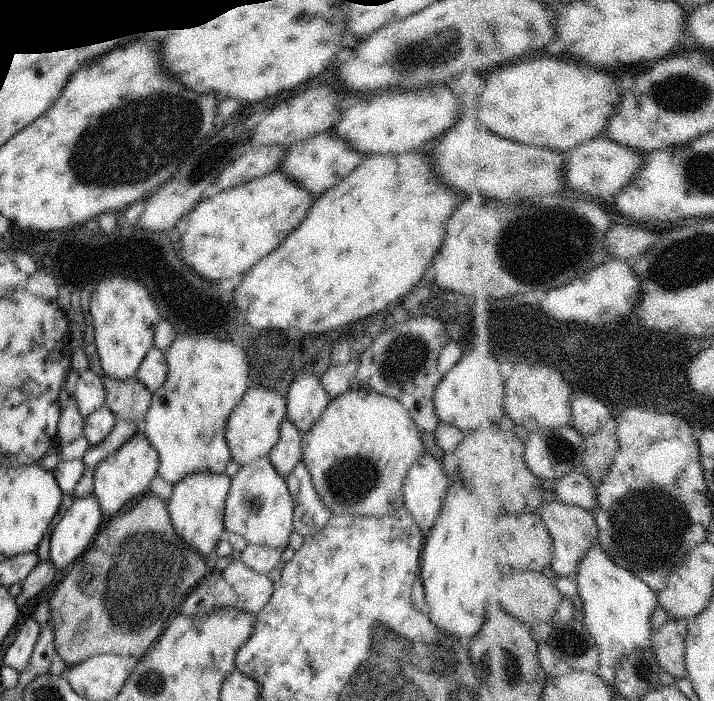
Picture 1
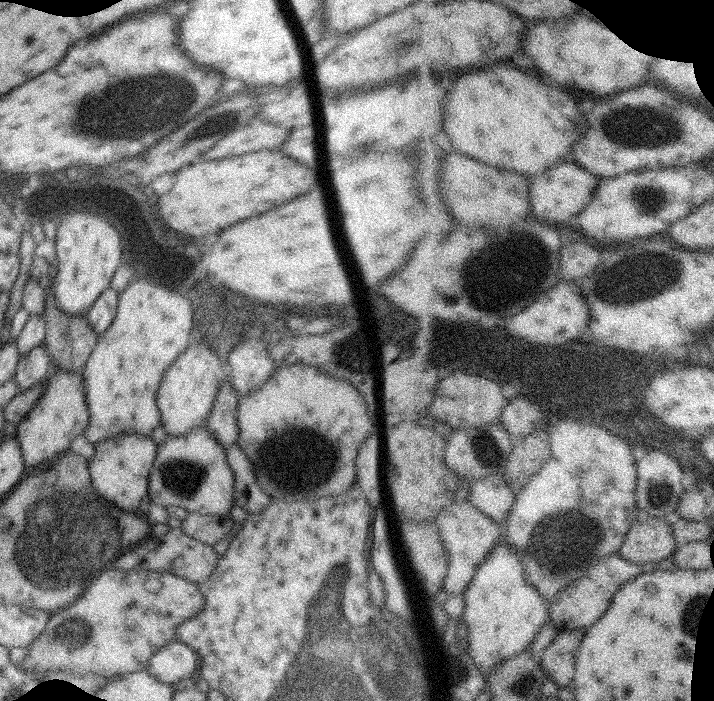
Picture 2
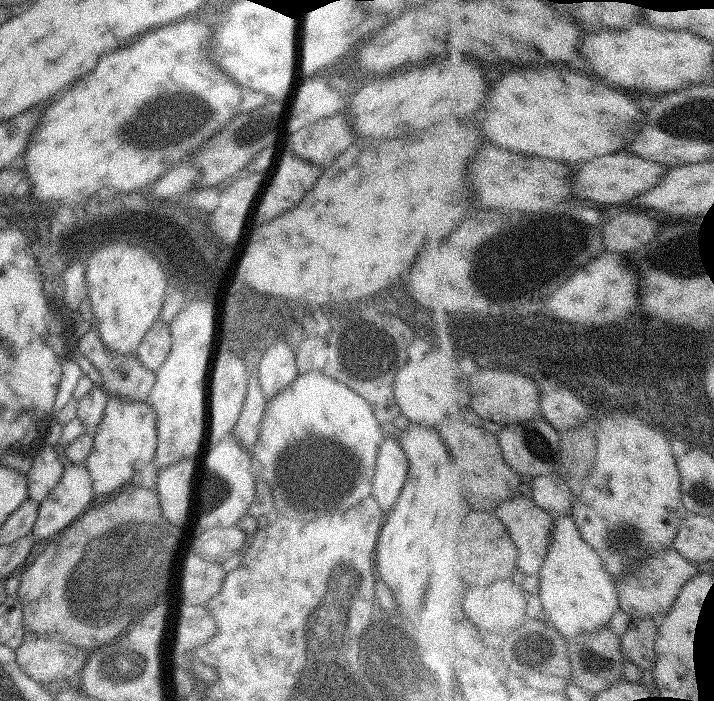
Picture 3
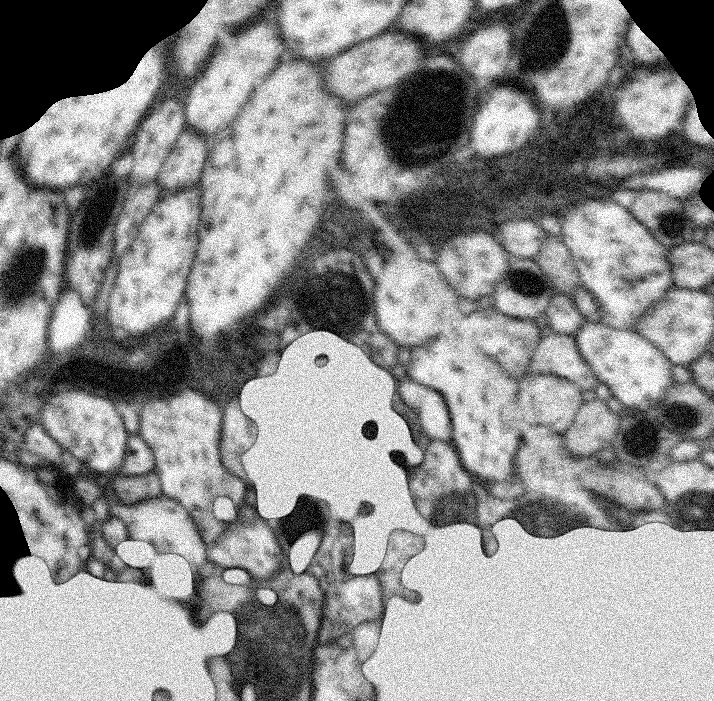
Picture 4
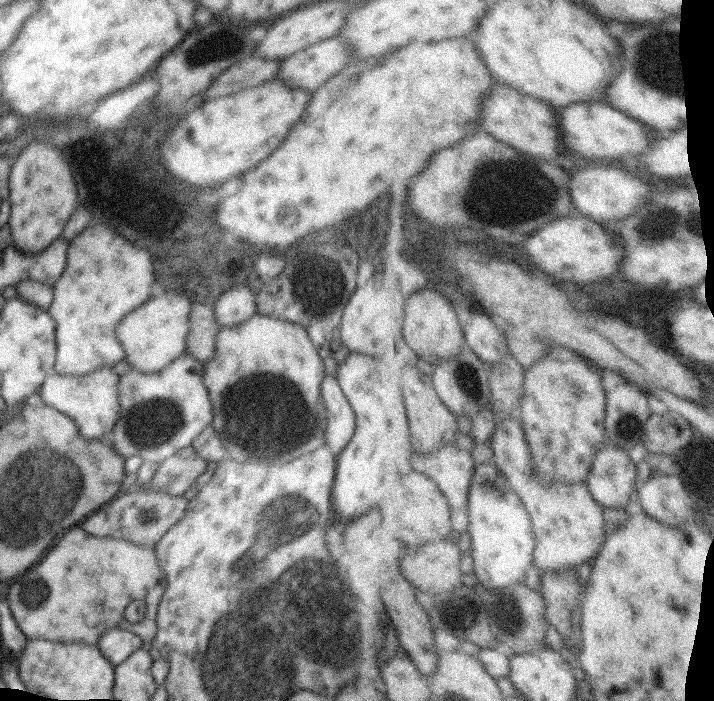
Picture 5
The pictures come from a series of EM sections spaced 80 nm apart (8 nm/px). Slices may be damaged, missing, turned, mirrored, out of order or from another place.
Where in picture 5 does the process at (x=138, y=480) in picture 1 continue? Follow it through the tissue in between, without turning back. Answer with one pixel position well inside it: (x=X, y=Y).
(x=23, y=346)

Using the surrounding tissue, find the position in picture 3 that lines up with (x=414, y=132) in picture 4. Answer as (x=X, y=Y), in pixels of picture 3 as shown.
(x=520, y=263)

